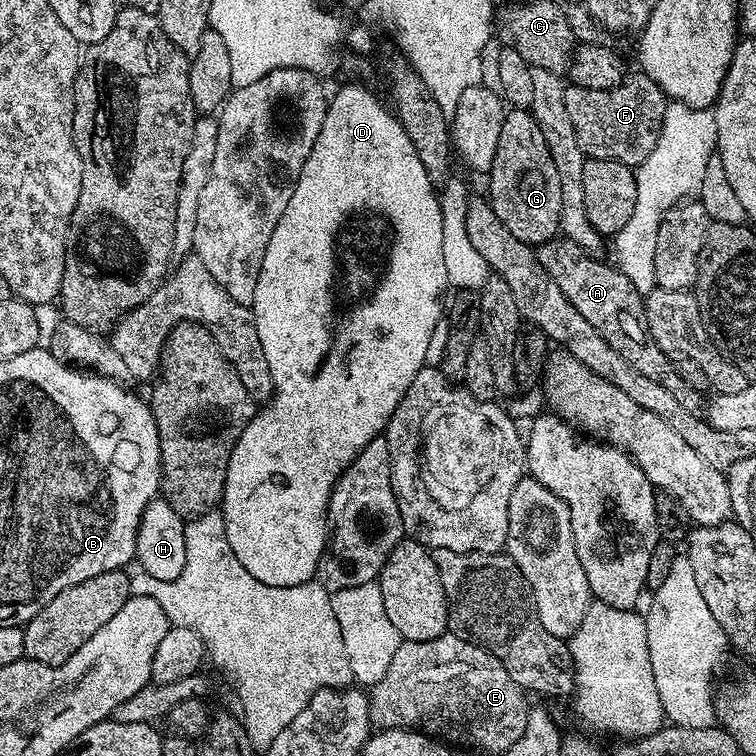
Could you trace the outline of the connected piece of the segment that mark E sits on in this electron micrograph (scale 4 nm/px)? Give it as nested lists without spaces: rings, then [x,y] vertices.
[[[451,634],[426,642],[404,640],[398,650],[394,650],[394,658],[386,669],[386,674],[382,674],[382,678],[371,685],[368,692],[373,729],[411,728],[442,740],[449,746],[459,746],[464,750],[477,748],[480,752],[496,754],[510,750],[510,746],[514,746],[514,742],[522,738],[530,711],[527,699],[529,697],[524,689],[518,686],[518,682],[514,682],[514,678],[510,678],[510,674],[506,674],[506,666],[498,658],[494,658],[494,654]]]

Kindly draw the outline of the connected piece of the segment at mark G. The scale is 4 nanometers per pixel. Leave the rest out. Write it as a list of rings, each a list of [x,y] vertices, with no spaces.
[[[518,107],[505,111],[502,134],[498,134],[498,150],[486,180],[486,196],[494,214],[498,214],[502,226],[506,226],[514,238],[533,246],[557,239],[562,214],[562,182],[558,182],[558,170],[554,158],[550,158],[542,126],[538,126],[531,111]]]

